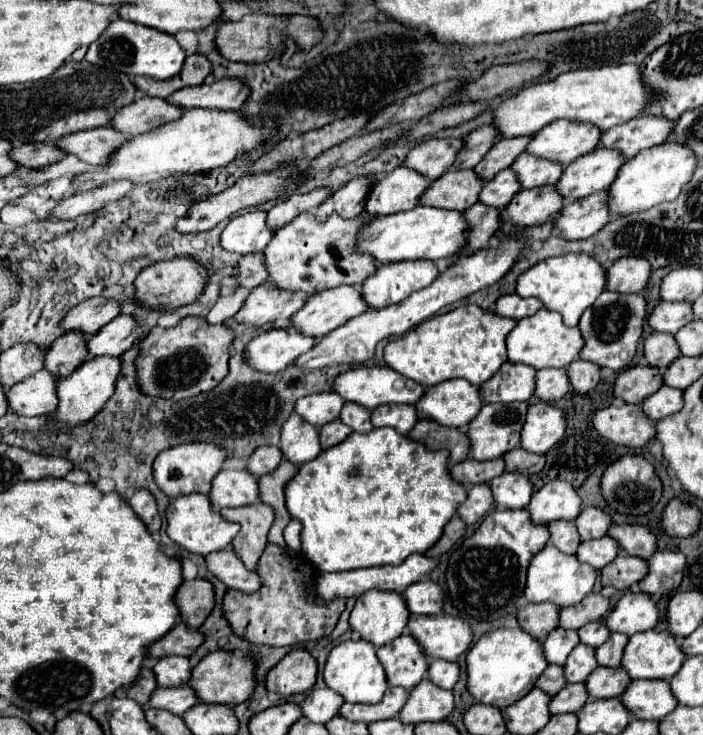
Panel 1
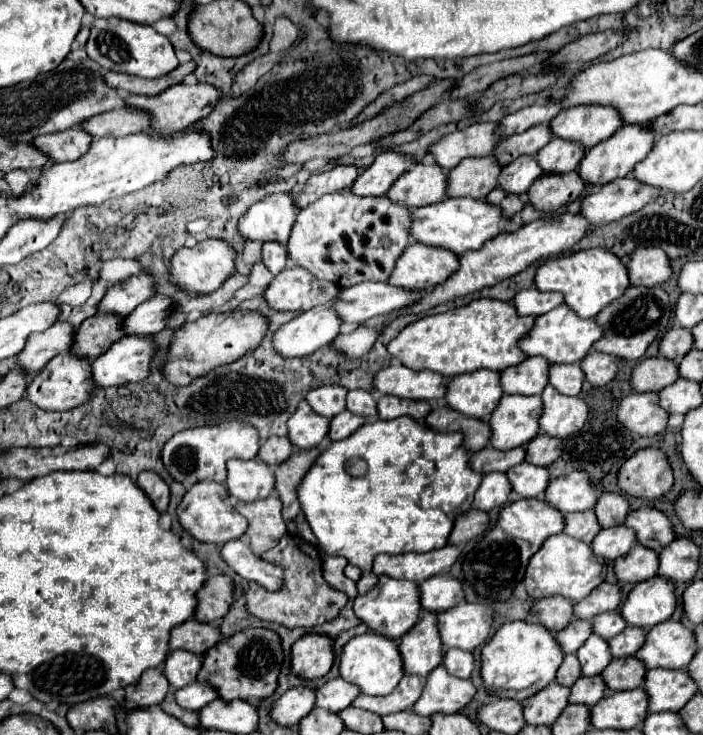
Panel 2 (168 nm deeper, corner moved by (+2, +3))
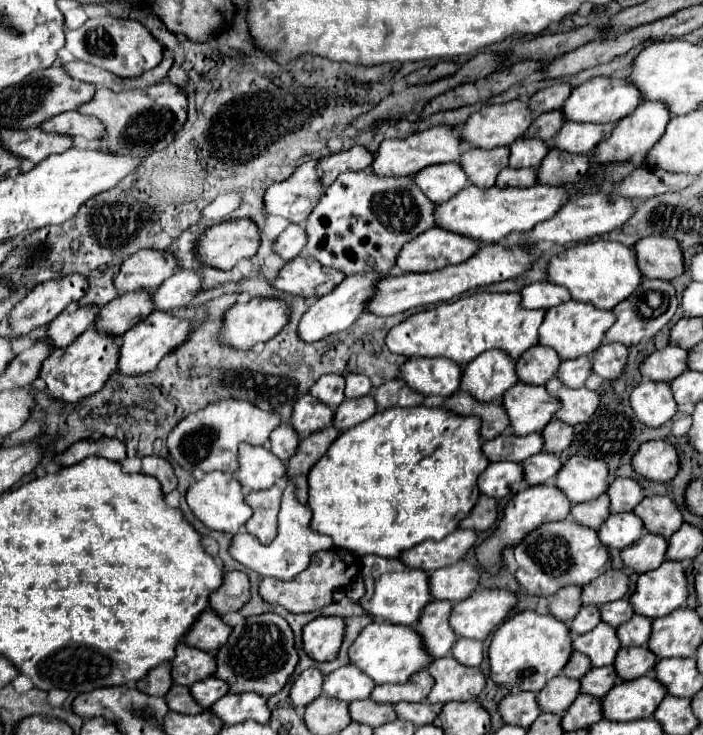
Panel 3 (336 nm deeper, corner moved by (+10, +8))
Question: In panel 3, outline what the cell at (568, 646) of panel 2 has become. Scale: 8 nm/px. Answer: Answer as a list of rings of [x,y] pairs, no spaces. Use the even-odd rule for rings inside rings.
[[[583,606],[581,612],[577,614],[577,618],[571,622],[571,632],[573,632],[575,636],[585,634],[585,632],[593,630],[599,622],[601,622],[599,608],[597,608],[597,606]]]

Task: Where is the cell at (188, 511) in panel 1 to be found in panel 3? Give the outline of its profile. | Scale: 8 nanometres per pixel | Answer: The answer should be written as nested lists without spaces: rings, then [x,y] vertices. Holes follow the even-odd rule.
[[[207,472],[201,480],[191,484],[187,492],[187,504],[207,528],[219,530],[219,532],[237,534],[239,526],[243,526],[253,516],[251,506],[245,502],[245,492],[239,480],[235,480],[235,474],[229,474],[229,472]]]

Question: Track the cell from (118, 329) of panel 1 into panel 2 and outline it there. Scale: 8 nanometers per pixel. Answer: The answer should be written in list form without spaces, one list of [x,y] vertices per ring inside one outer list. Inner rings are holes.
[[[155,295],[121,321],[121,331],[123,335],[155,335],[165,327],[169,311],[171,299]]]

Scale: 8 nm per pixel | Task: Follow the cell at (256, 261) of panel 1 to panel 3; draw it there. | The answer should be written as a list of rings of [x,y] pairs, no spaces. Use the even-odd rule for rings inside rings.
[[[289,224],[275,242],[275,252],[283,260],[293,260],[303,252],[303,248],[305,248],[305,228],[297,224]]]

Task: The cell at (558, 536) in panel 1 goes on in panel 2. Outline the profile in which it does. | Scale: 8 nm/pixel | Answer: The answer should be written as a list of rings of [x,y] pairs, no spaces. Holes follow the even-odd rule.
[[[581,511],[581,513],[567,513],[565,515],[565,527],[563,533],[569,537],[577,537],[579,541],[591,543],[593,537],[601,531],[595,513],[589,511]]]

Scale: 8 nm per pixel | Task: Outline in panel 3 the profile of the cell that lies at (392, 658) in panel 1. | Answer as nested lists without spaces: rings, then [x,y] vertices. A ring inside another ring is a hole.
[[[435,600],[425,606],[417,622],[417,632],[423,636],[425,648],[435,658],[447,656],[457,640],[457,634],[449,626],[451,610],[453,610],[453,604],[449,604],[449,600]]]

